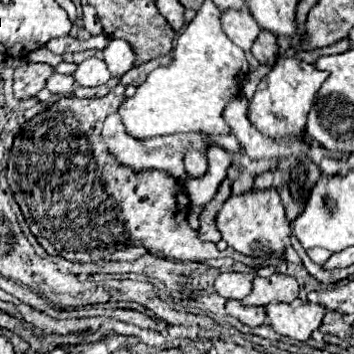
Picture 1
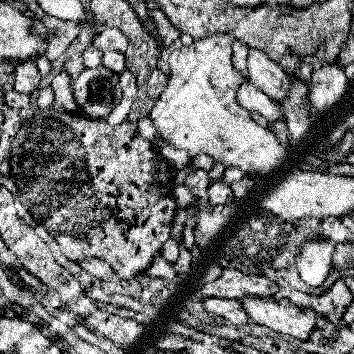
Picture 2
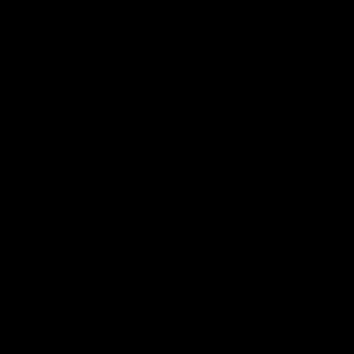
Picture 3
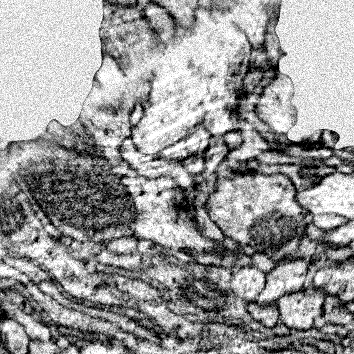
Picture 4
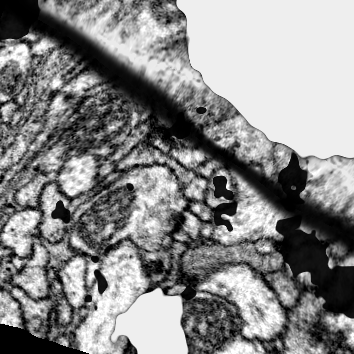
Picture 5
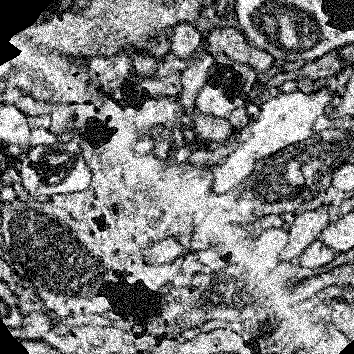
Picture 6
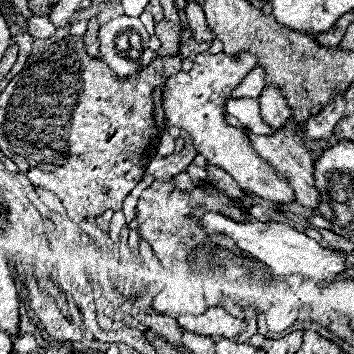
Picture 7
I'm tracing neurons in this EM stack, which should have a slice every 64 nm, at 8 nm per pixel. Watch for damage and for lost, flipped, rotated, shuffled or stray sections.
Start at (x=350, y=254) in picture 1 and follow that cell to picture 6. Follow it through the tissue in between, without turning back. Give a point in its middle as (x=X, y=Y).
(x=346, y=179)

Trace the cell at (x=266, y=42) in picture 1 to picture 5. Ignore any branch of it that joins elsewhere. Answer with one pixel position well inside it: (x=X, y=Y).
(x=285, y=290)

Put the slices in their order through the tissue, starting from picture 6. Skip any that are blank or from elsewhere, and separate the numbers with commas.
6, 7, 2, 5, 4, 1

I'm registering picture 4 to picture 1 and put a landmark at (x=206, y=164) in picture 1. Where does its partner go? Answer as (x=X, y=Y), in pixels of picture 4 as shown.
(x=200, y=158)

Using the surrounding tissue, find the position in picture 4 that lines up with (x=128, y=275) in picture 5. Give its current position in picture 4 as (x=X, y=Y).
(x=325, y=190)

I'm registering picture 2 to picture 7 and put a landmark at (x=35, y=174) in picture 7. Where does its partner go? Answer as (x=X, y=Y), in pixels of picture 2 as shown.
(x=64, y=239)

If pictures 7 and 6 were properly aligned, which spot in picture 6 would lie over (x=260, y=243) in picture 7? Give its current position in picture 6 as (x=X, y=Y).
(x=274, y=133)

